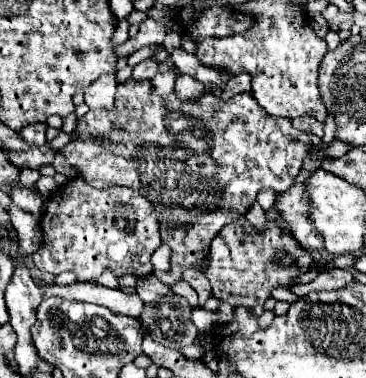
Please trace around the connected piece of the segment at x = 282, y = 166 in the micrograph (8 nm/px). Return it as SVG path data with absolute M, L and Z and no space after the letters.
M135 78L117 84L115 106L111 110L91 110L79 118L73 134L75 138L61 154L79 170L87 184L93 188L109 188L113 184L129 186L155 206L163 244L171 248L171 274L163 278L165 284L179 282L185 268L203 266L213 236L225 224L243 216L261 188L273 188L275 192L287 190L301 170L309 144L321 142L319 136L309 136L293 128L289 118L267 114L251 92L235 94L229 100L205 92L197 100L181 102L175 90L169 96L159 96L155 94L151 80L143 82Z

